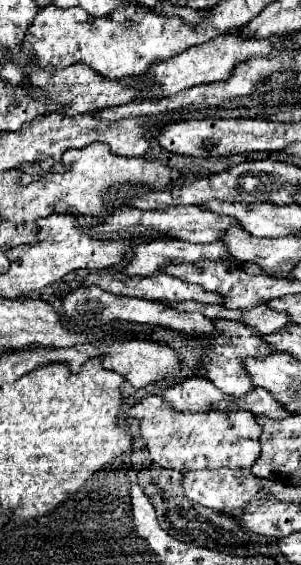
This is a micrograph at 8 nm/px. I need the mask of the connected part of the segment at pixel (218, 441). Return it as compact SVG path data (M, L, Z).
M145 396L125 412L139 422L139 432L147 442L151 458L161 468L213 470L213 468L251 468L259 456L259 424L247 410L211 410L211 412L175 412L161 396Z

